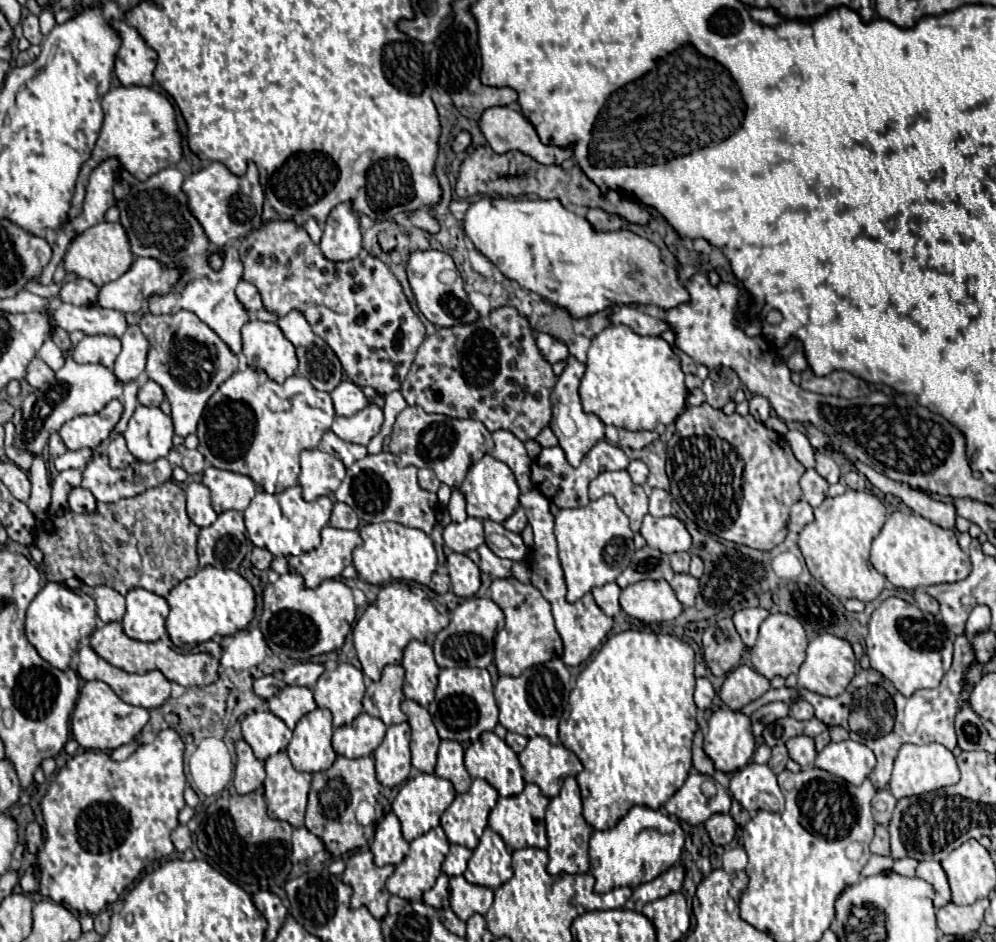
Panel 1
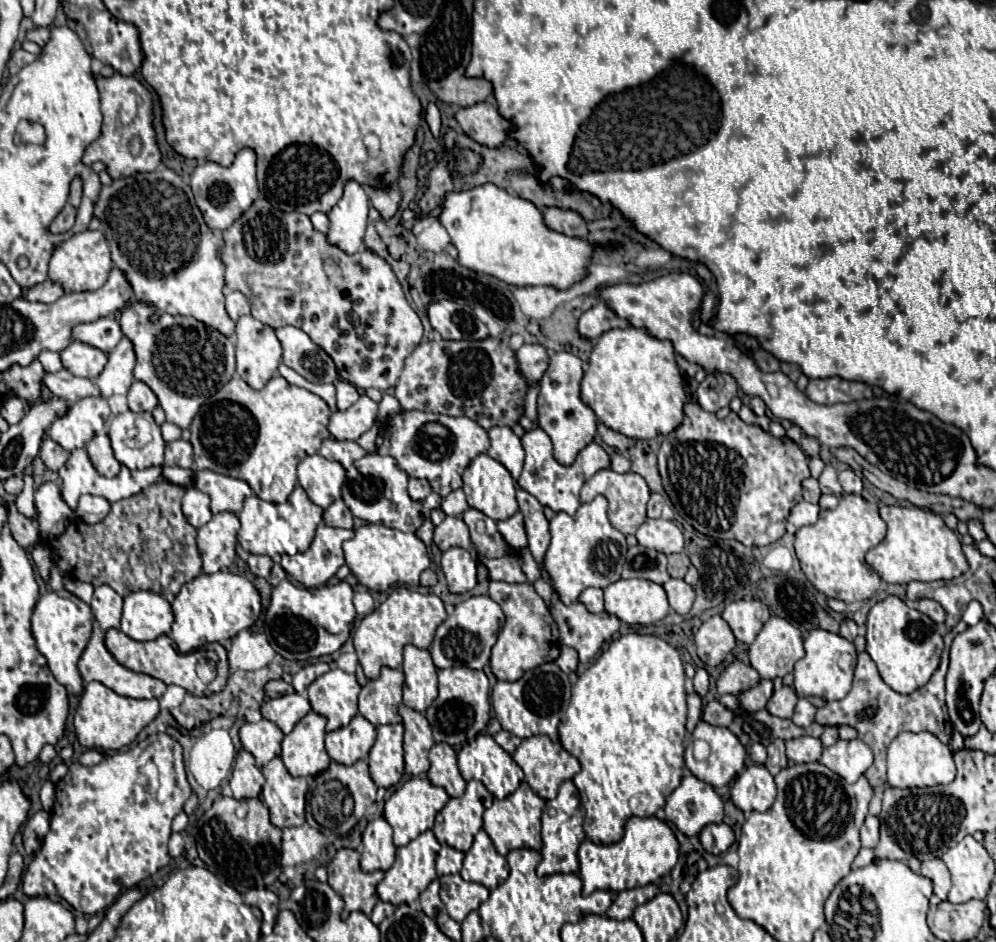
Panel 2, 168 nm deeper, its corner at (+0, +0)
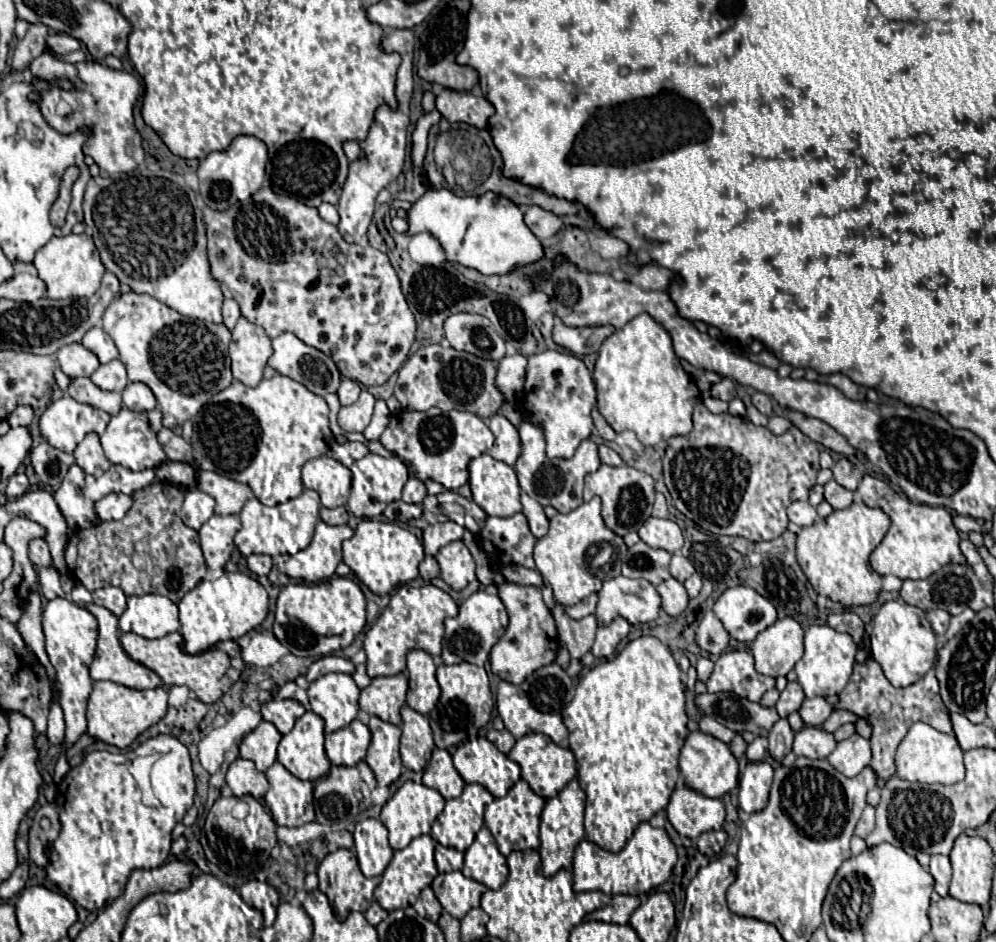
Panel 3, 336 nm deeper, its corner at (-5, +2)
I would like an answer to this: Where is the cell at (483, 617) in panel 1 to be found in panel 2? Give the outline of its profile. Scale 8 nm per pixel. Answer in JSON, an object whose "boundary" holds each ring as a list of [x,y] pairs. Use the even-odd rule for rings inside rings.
{"boundary":[[[470,596],[468,600],[456,604],[454,612],[438,626],[434,644],[430,646],[432,660],[438,668],[468,666],[482,670],[490,662],[490,650],[497,640],[500,630],[502,608],[490,596]]]}

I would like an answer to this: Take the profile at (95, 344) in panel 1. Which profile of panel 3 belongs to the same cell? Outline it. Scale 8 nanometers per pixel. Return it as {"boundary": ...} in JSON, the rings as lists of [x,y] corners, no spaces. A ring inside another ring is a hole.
{"boundary":[[[83,344],[61,346],[57,350],[57,362],[61,370],[71,378],[91,376],[101,366],[97,356],[93,356],[93,352],[89,352]]]}

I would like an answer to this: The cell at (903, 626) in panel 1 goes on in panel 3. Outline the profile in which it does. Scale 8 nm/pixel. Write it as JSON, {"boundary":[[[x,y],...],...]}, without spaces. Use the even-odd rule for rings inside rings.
{"boundary":[[[903,600],[885,602],[873,618],[871,656],[881,664],[887,680],[893,686],[909,686],[925,676],[937,658],[937,634],[929,628],[925,610],[905,604]]]}

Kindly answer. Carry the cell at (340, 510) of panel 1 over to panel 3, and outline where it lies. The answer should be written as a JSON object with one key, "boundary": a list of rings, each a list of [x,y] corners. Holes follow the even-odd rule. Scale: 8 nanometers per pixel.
{"boundary":[[[345,506],[339,508],[321,508],[321,520],[325,524],[347,524],[349,514]]]}

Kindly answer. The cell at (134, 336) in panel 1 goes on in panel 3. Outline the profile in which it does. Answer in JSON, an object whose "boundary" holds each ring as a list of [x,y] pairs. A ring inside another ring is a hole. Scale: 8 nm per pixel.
{"boundary":[[[111,360],[109,364],[103,364],[95,370],[91,380],[101,388],[109,392],[123,392],[127,386],[127,372],[125,364],[121,360]]]}

